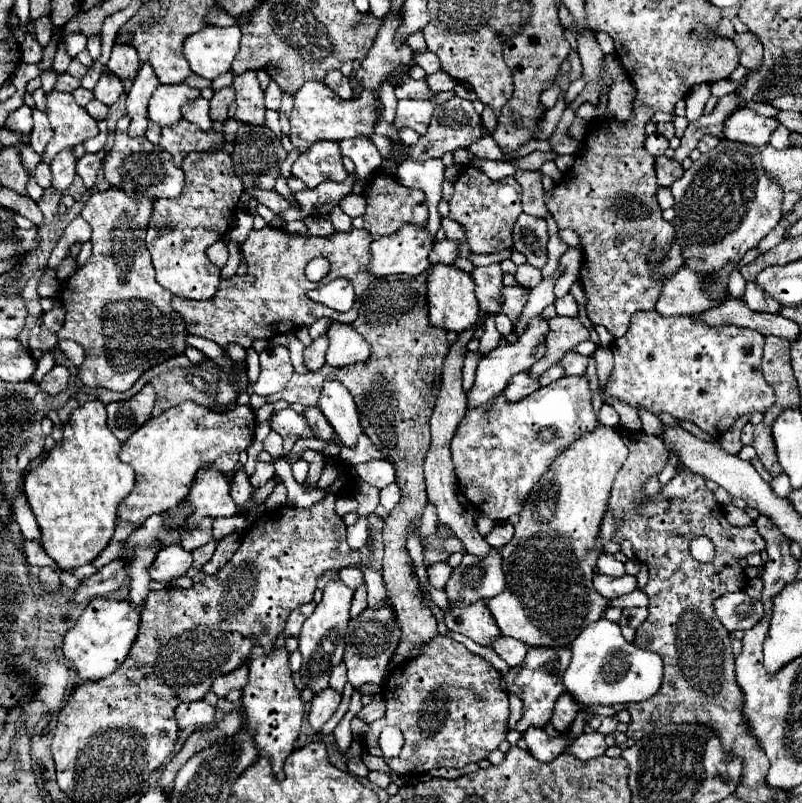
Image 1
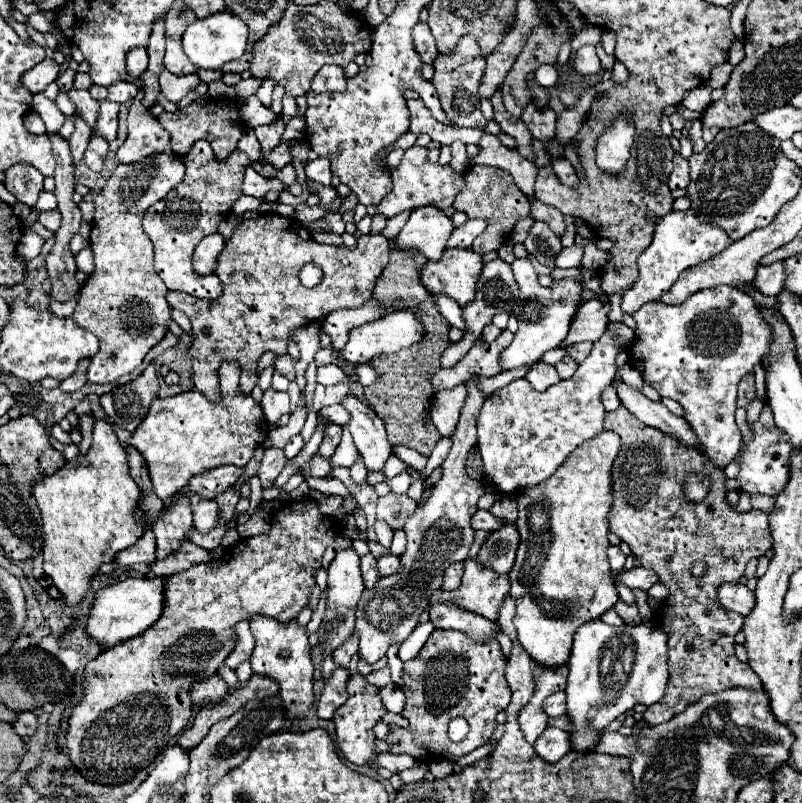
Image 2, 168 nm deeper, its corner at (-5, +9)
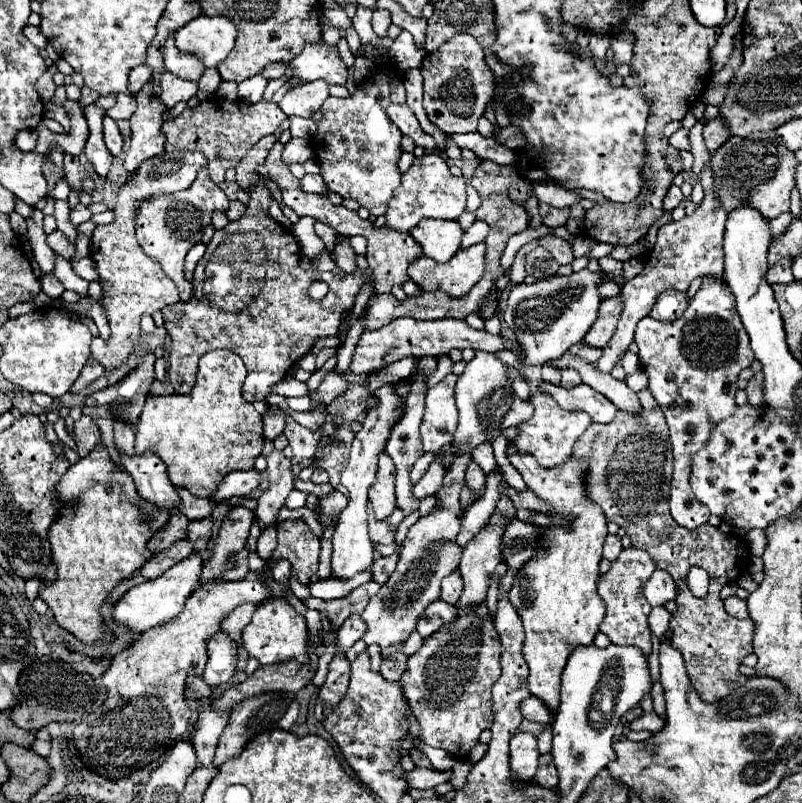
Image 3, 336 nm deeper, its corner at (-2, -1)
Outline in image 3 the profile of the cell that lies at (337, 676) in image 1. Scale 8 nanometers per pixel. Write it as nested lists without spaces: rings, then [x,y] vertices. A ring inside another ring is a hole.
[[[352,614],[344,620],[344,624],[338,628],[338,644],[336,644],[336,652],[338,654],[346,654],[354,642],[358,642],[362,638],[362,634],[366,632],[366,628],[362,626],[362,620],[358,614]]]

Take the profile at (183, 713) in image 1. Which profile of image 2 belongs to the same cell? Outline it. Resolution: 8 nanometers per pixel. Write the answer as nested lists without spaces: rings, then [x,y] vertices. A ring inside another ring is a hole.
[[[219,672],[215,676],[209,676],[201,682],[195,682],[191,688],[191,700],[195,704],[207,704],[207,702],[219,702],[223,700],[223,694],[229,692],[229,686],[221,678]]]

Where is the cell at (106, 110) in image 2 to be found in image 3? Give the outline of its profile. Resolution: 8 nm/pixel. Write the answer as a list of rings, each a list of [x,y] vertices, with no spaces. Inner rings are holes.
[[[104,116],[104,142],[106,142],[110,154],[118,156],[122,152],[122,136],[118,132],[116,122],[112,118],[108,118],[108,116]]]

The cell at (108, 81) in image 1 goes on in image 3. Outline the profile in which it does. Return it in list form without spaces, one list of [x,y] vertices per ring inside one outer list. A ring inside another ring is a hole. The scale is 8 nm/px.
[[[118,94],[116,96],[116,106],[110,108],[106,114],[114,120],[126,120],[134,114],[134,110],[136,110],[136,98],[128,96],[128,94]]]

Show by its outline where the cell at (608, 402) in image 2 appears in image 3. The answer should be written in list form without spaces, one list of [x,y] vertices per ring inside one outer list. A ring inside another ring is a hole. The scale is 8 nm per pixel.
[[[540,382],[538,388],[540,388],[540,392],[550,394],[560,408],[584,410],[594,418],[594,422],[606,424],[618,412],[618,410],[614,410],[614,404],[608,398],[602,398],[602,394],[598,394],[596,390],[592,390],[586,384],[574,386],[574,388],[564,388],[564,386],[556,386],[550,382]]]

